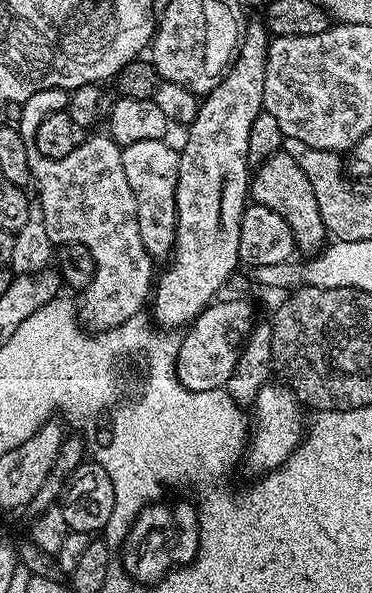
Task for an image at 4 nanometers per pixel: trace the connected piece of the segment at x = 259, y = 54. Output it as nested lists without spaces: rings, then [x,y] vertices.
[[[255,19],[251,26],[246,26],[245,36],[240,40],[237,56],[232,60],[228,70],[223,74],[223,78],[213,87],[213,91],[206,94],[199,102],[197,115],[186,126],[187,142],[179,149],[179,170],[177,171],[177,199],[175,207],[177,213],[177,223],[175,224],[175,247],[173,259],[166,262],[167,270],[163,274],[158,274],[157,280],[153,285],[153,305],[155,301],[155,313],[160,317],[162,324],[167,327],[186,327],[195,320],[195,317],[202,309],[207,308],[220,296],[219,288],[230,279],[235,273],[235,268],[240,268],[239,244],[241,243],[241,215],[249,204],[249,166],[247,156],[249,155],[249,131],[253,128],[253,119],[257,119],[259,113],[264,112],[263,96],[265,95],[265,67],[267,66],[267,46],[269,44],[269,34],[267,28],[263,26],[262,20]]]

